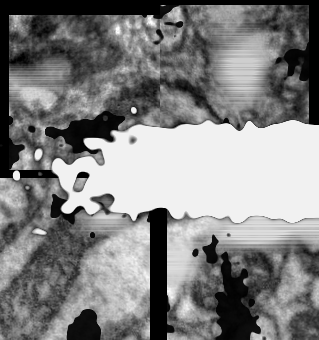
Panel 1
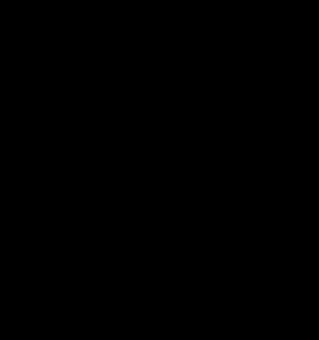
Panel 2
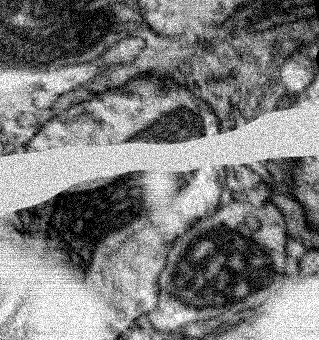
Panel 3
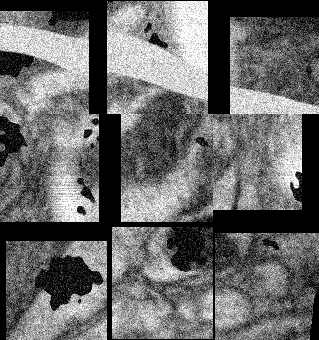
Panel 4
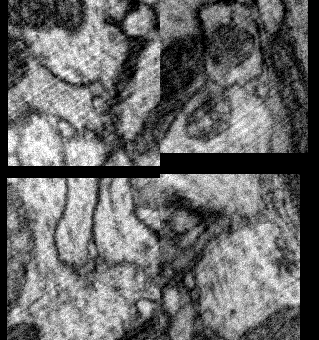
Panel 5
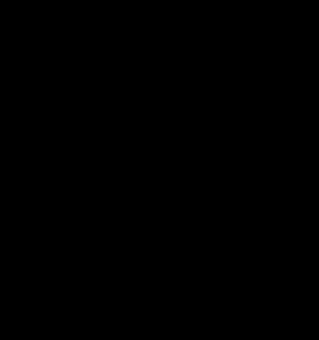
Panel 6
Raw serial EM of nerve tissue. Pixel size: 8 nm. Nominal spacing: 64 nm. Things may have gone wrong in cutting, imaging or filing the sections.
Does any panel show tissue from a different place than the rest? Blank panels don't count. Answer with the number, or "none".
5

